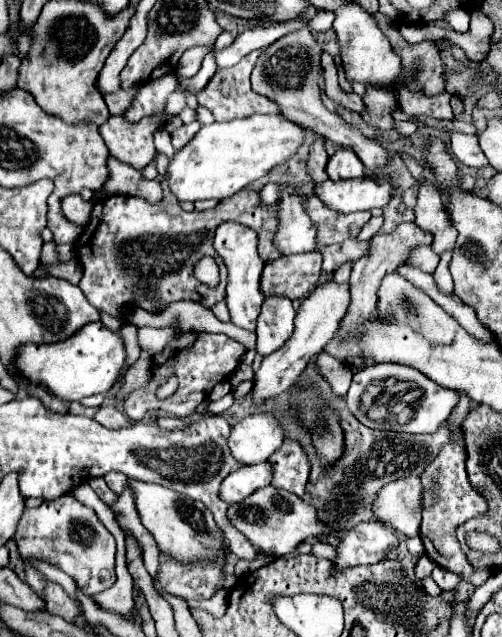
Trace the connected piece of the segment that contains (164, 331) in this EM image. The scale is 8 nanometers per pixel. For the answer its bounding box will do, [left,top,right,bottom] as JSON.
[138,328,178,352]

